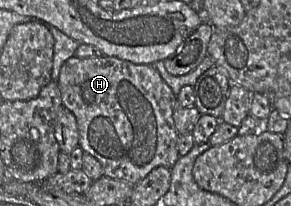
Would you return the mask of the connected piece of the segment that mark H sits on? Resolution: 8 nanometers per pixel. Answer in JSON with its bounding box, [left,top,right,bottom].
[58,56,179,185]

